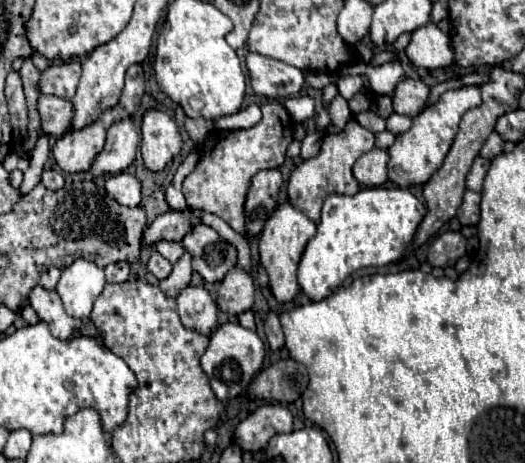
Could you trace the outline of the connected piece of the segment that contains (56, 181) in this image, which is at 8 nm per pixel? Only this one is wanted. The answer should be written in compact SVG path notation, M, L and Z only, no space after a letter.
M45 169L41 183L43 183L47 189L51 189L51 191L61 189L61 187L63 187L63 171L59 171L59 169Z

